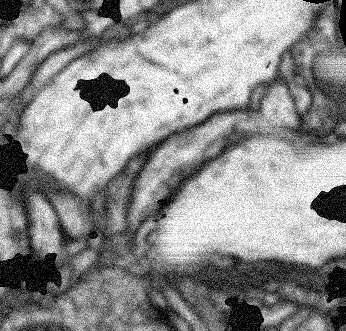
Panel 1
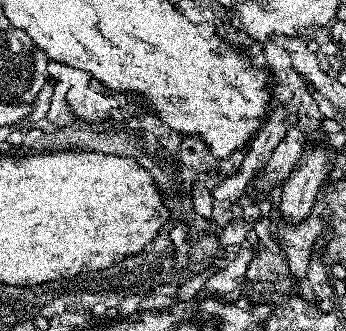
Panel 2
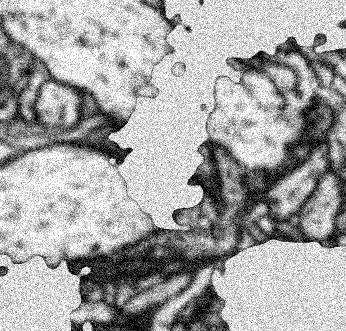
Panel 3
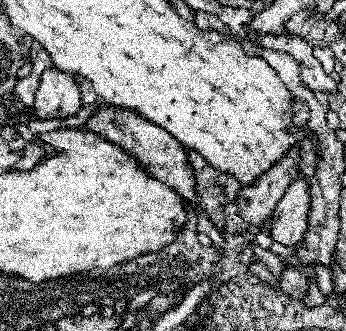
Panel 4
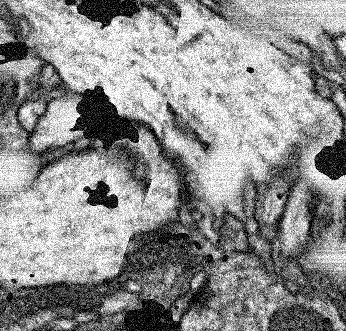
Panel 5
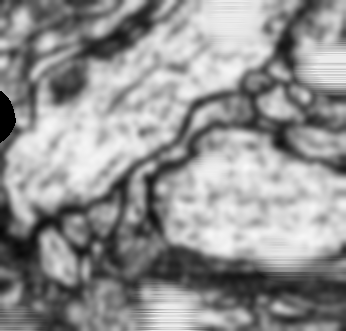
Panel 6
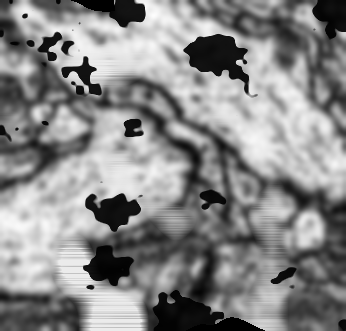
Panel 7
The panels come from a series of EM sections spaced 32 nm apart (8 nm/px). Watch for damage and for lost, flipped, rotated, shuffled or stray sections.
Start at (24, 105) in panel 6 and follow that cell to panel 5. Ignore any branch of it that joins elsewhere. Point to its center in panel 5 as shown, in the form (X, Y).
(323, 85)

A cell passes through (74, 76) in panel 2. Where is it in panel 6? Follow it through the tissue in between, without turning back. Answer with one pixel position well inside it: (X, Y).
(274, 105)

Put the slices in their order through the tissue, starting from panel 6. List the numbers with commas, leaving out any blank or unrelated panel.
6, 7, 5, 1, 4, 3, 2

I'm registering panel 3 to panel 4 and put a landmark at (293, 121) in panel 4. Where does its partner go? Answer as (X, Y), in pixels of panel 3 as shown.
(321, 122)

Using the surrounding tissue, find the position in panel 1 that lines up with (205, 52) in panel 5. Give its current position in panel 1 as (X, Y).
(142, 71)

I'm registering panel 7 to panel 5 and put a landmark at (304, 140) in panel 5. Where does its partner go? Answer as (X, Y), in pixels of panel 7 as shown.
(308, 157)

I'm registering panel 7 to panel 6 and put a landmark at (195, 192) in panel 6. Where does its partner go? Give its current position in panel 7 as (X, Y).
(160, 162)

